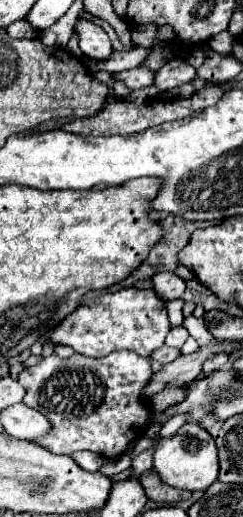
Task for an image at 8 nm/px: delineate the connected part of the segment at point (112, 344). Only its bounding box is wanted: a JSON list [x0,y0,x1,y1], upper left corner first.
[51,288,171,358]

